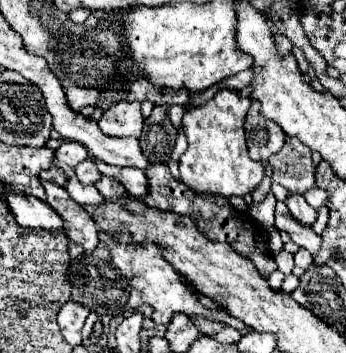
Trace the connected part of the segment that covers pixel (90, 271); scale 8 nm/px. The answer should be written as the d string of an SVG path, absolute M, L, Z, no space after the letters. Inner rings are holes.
M99 232L99 246L93 252L85 252L77 260L71 260L67 276L73 288L71 298L101 314L115 316L123 310L135 310L141 304L149 304L153 306L155 324L169 324L177 312L183 312L187 316L205 316L214 321L225 322L242 335L249 331L241 320L234 318L229 312L203 306L195 286L165 260L163 248L157 244L135 244L129 232L121 232L117 236Z

